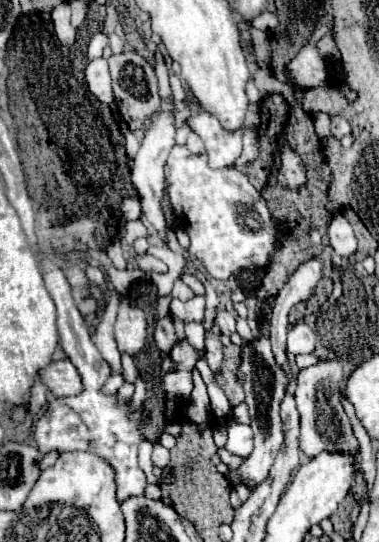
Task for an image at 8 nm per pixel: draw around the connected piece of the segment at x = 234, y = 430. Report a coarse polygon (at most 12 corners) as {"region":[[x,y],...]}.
{"region":[[250,425],[228,427],[226,451],[248,457],[253,448]]}

